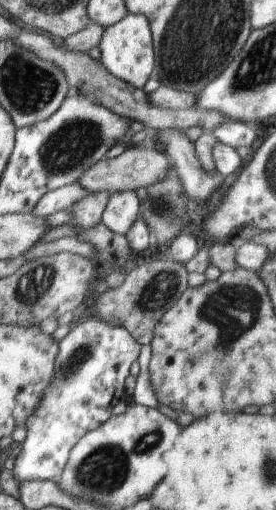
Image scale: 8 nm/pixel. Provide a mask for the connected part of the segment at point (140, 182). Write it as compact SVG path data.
M133 147L126 149L121 155L113 158L103 158L99 163L91 165L91 169L79 179L81 187L87 189L87 192L124 192L137 191L139 188L151 187L159 181L163 181L168 176L172 165L165 152L160 152L155 147Z

